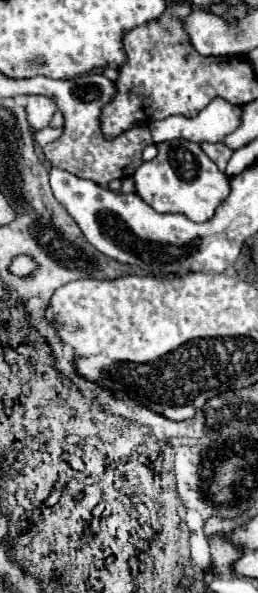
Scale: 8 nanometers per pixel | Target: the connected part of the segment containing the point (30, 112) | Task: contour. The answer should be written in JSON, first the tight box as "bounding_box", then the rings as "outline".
{"bounding_box":[26,95,58,131],"outline":[[[28,95],[26,115],[28,115],[28,123],[30,123],[30,127],[32,127],[34,131],[48,127],[56,109],[58,109],[58,107],[56,107],[56,103],[54,103],[50,97]]]}

